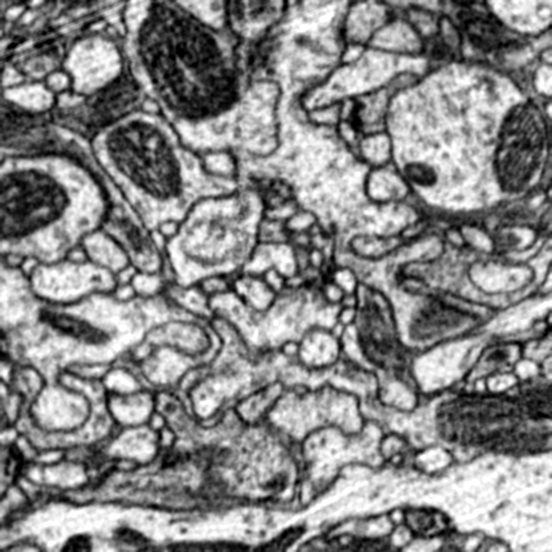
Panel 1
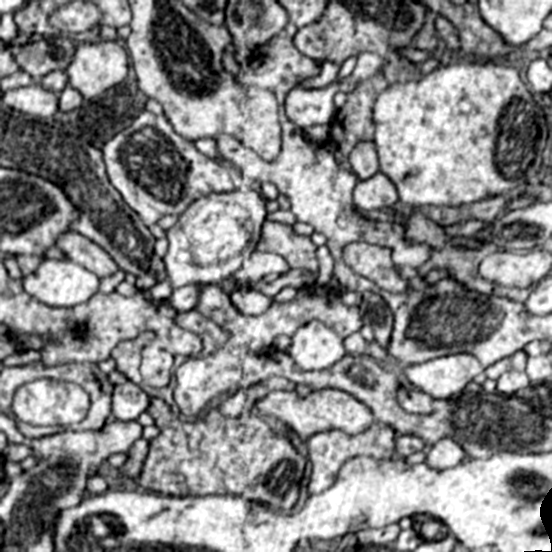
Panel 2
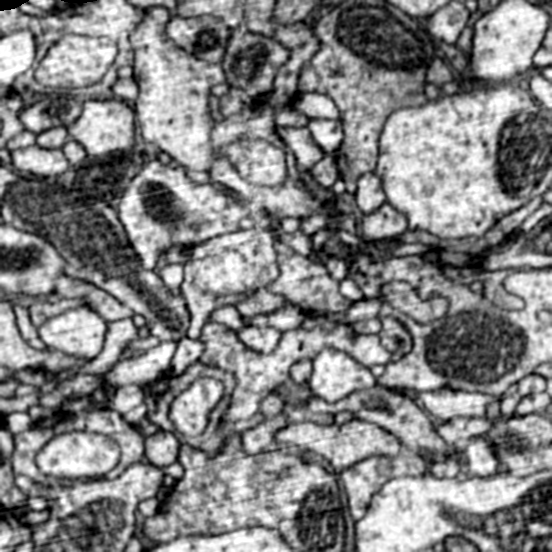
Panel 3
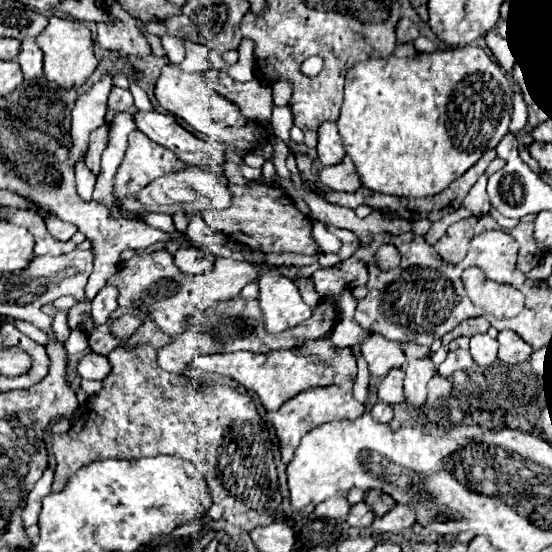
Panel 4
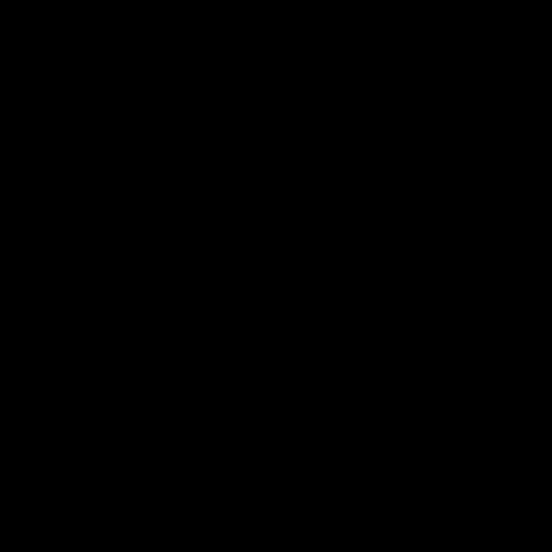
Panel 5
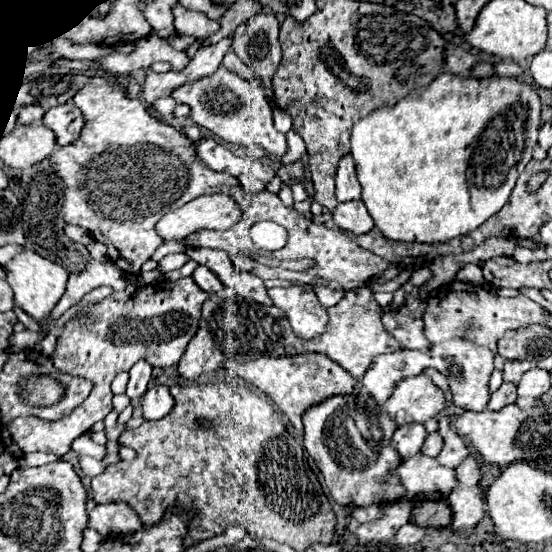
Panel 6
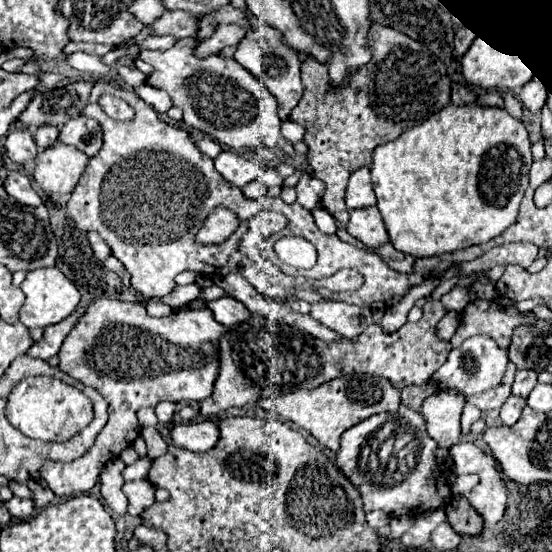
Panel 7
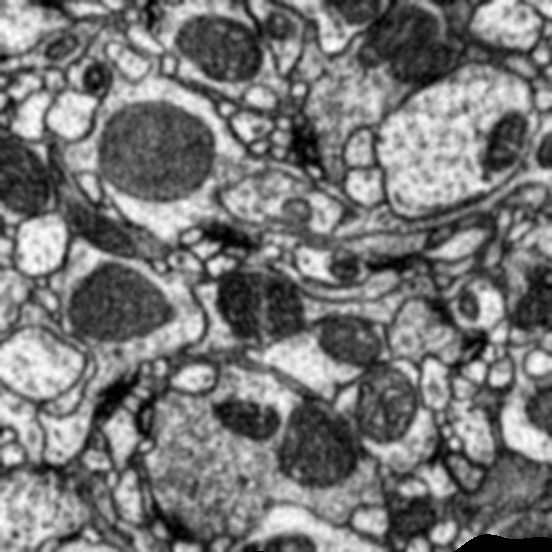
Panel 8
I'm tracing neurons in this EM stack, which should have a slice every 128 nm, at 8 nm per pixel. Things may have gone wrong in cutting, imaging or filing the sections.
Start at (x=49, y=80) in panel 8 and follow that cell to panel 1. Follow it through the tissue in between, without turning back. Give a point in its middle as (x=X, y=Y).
(x=57, y=81)

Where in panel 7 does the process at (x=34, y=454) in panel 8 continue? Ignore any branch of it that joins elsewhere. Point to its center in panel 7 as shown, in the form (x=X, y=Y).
(x=3, y=451)

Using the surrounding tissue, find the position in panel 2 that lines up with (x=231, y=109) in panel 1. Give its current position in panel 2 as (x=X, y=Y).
(x=234, y=109)

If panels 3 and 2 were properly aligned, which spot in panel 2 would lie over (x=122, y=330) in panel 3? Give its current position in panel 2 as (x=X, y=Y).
(x=103, y=282)

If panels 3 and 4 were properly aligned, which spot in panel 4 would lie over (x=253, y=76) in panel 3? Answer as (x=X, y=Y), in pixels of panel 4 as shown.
(x=215, y=28)

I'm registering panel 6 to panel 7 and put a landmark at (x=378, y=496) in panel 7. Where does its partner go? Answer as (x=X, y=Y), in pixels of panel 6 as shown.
(x=344, y=485)

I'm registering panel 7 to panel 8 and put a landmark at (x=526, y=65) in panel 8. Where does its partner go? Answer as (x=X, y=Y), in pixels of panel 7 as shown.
(x=514, y=107)

